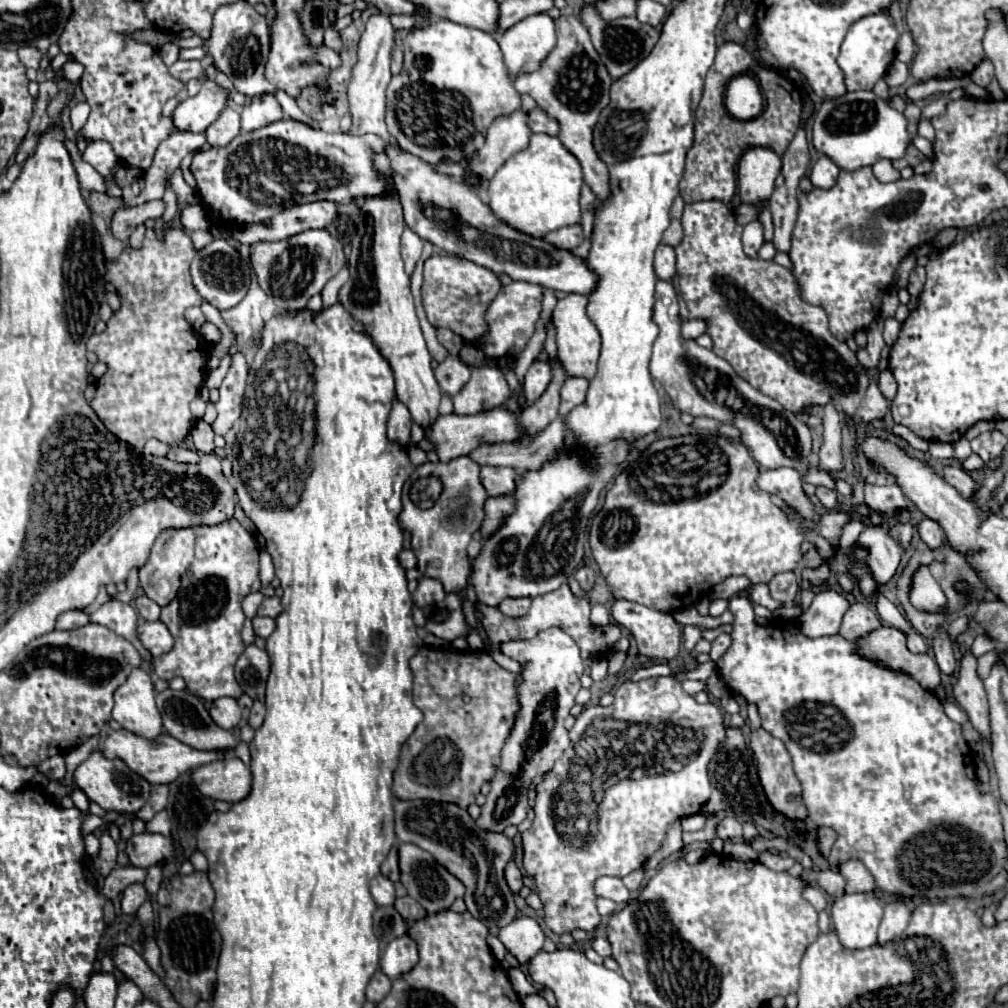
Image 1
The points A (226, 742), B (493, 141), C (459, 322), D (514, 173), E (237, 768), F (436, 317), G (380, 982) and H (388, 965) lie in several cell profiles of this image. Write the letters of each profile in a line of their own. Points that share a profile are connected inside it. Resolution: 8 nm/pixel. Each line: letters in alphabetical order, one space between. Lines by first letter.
A
B
C F
D
E
G
H

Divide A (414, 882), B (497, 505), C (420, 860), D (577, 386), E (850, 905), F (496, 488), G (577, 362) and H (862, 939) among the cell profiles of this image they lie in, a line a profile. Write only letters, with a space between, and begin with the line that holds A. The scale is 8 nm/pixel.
A C
B
D
E H
F
G

